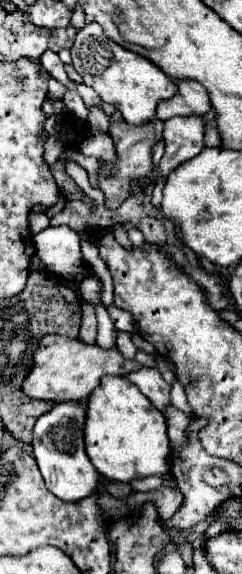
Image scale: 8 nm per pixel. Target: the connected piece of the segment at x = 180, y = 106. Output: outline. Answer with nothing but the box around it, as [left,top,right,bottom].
[152,81,212,121]

